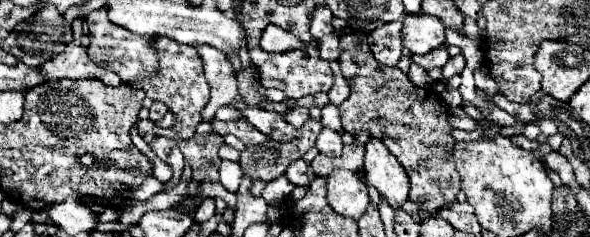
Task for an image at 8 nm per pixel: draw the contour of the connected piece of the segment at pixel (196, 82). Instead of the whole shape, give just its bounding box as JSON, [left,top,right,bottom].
[134,39,210,139]

